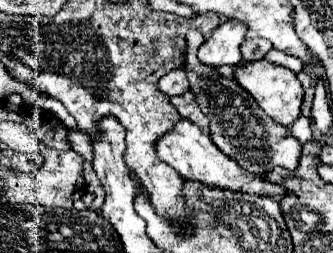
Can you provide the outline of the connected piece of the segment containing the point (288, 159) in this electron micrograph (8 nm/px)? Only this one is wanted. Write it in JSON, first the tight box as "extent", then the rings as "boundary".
{"extent":[184,30,302,174],"boundary":[[[192,30],[186,40],[188,52],[184,72],[190,80],[190,90],[194,92],[200,110],[210,120],[212,142],[226,156],[236,160],[242,168],[246,168],[252,174],[264,174],[274,166],[282,166],[286,170],[296,168],[298,158],[302,154],[302,144],[292,136],[292,132],[280,128],[280,124],[276,124],[264,110],[260,110],[256,100],[252,100],[252,96],[234,78],[224,78],[222,74],[218,74],[214,66],[206,66],[196,60],[196,42],[204,40],[200,32]]]}

